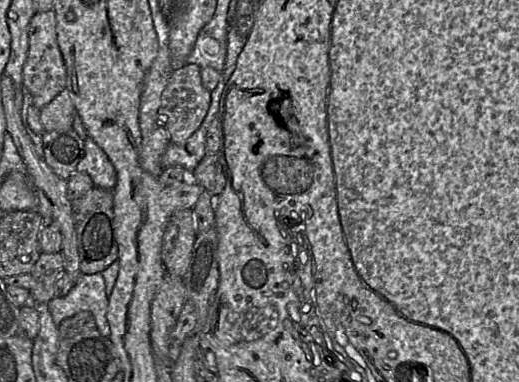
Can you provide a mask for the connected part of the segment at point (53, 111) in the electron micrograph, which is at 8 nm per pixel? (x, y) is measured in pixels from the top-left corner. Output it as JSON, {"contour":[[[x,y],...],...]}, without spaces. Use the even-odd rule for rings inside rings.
{"contour":[[[67,90],[40,109],[40,121],[45,131],[73,129],[76,118],[76,110]]]}

